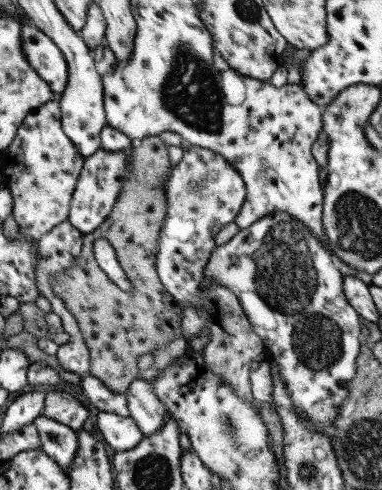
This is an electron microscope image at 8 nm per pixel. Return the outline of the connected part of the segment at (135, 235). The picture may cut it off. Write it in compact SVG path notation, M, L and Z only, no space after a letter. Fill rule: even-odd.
M145 137L137 140L132 147L132 157L128 162L128 177L122 182L122 189L117 195L111 214L105 217L105 222L94 232L87 233L83 238L83 248L79 262L71 265L65 272L59 272L55 280L51 280L53 293L65 303L71 314L77 320L84 342L90 353L89 373L99 377L109 390L124 394L128 386L140 376L137 359L140 356L155 351L157 347L169 344L182 334L182 306L167 292L160 282L156 270L156 257L159 246L159 233L167 215L166 178L170 175L172 164L169 160L168 145L159 137ZM98 239L105 239L115 249L117 261L125 271L127 280L133 287L133 292L127 294L119 286L115 286L101 270L93 254L93 246Z

